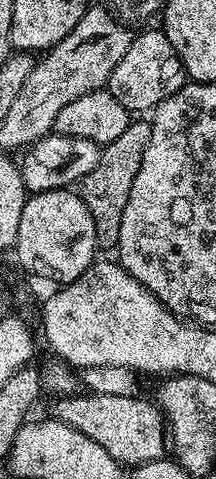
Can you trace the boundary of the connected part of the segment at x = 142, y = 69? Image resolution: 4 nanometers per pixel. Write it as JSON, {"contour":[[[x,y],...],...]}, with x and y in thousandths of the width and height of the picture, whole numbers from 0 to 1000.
{"contour":[[[718,63],[662,67],[648,75],[639,69],[611,81],[597,104],[579,104],[560,119],[560,129],[523,138],[523,154],[505,154],[486,188],[523,196],[523,205],[542,205],[542,213],[560,213],[560,221],[579,221],[593,234],[681,238],[764,205],[819,196],[819,188],[838,188],[852,173],[847,132],[819,104],[801,104],[801,88],[782,88],[782,79],[745,63]]]}

